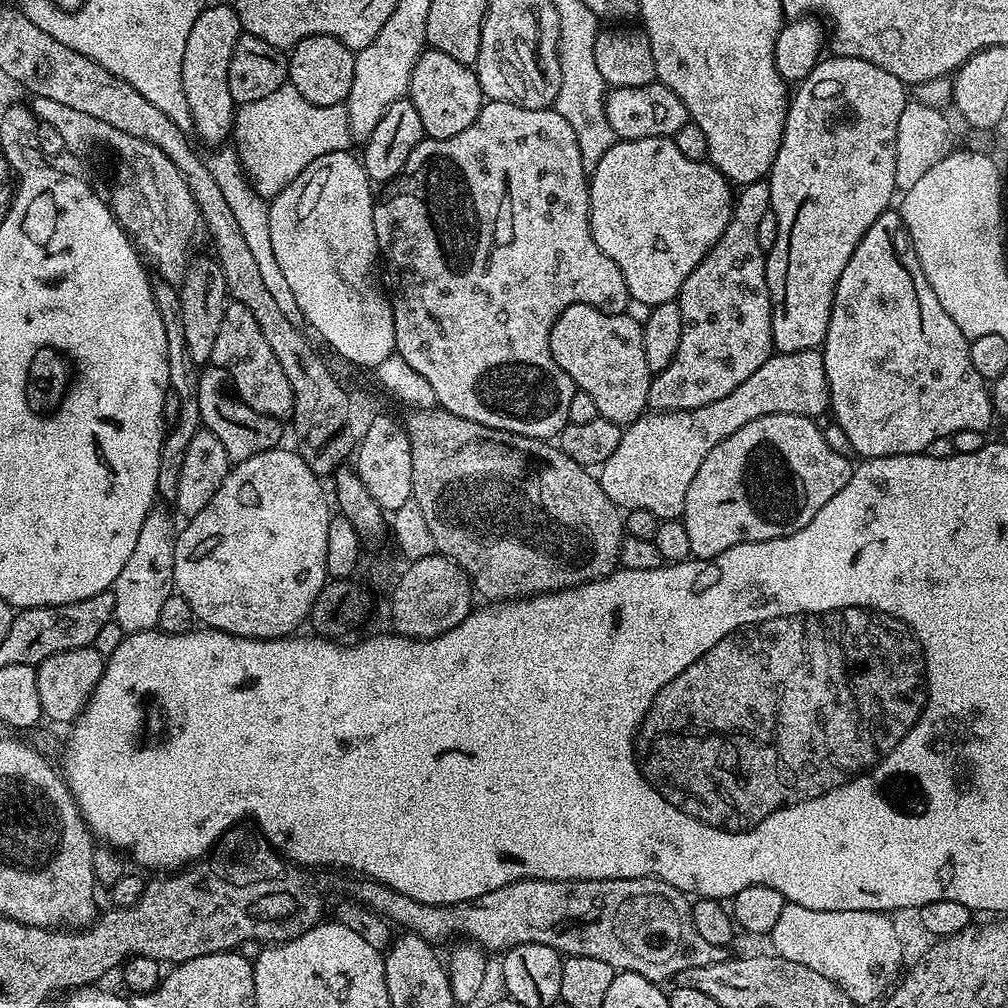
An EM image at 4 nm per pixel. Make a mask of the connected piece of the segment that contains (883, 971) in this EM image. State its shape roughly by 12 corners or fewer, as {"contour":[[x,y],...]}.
{"contour":[[785,903],[771,951],[858,1006],[904,960],[882,912]]}

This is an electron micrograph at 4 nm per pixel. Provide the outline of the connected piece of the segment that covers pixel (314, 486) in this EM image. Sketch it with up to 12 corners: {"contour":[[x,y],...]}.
{"contour":[[239,461],[179,529],[203,627],[280,640],[329,579],[321,477]]}

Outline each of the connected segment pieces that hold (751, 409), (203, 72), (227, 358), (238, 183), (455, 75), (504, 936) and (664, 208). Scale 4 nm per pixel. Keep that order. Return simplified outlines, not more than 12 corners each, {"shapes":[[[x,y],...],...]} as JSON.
{"shapes":[[[819,351],[776,352],[726,398],[649,411],[599,465],[606,498],[683,517],[698,466],[766,414],[829,411]],[[226,2],[190,29],[182,86],[192,128],[220,146],[237,105],[228,67],[242,34]],[[232,302],[211,363],[250,410],[291,417],[294,394],[254,314]],[[235,147],[207,157],[266,291],[289,322],[302,310],[274,259],[269,201],[244,173]],[[433,48],[410,78],[430,140],[454,138],[486,103],[475,71]],[[653,876],[349,897],[433,946],[523,944],[671,981],[727,960]],[[666,136],[590,173],[598,250],[637,304],[679,297],[734,188]]]}

